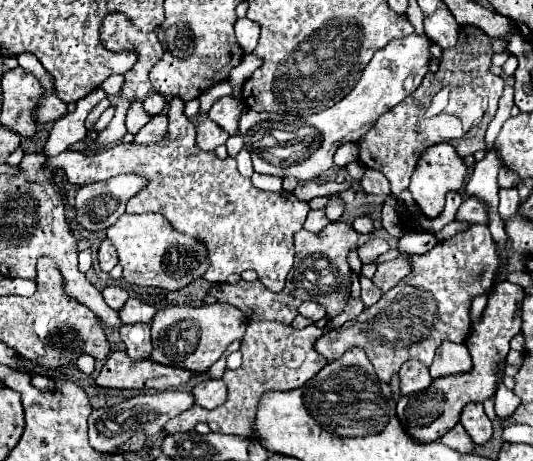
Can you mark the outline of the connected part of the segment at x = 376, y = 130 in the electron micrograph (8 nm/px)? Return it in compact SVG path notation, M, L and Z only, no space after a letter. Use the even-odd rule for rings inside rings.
M461 25L457 45L451 49L445 49L441 55L439 71L437 73L429 71L429 75L425 75L425 79L421 81L421 87L417 87L415 93L411 93L405 101L401 101L397 107L393 107L385 115L381 115L377 123L371 127L371 131L359 139L361 163L365 167L381 171L389 179L391 193L395 197L399 197L399 193L407 189L417 157L431 145L449 139L449 143L455 147L455 151L461 157L473 155L479 149L487 151L485 131L491 119L495 117L497 101L505 85L503 77L491 73L491 57L499 51L507 51L505 39L493 39L485 35L485 31L481 31L479 27ZM459 85L473 85L483 93L483 117L477 119L469 131L461 129L459 117L445 113L445 107L449 105L451 89Z

